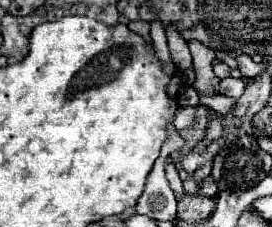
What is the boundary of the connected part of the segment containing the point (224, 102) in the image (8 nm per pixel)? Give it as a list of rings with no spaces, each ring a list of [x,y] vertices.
[[[201,92],[199,94],[199,102],[200,104],[205,104],[210,108],[213,108],[219,116],[223,116],[229,112],[229,110],[236,105],[236,100],[233,98],[227,97],[222,94],[218,94],[215,96],[209,96],[207,94],[203,94]]]

